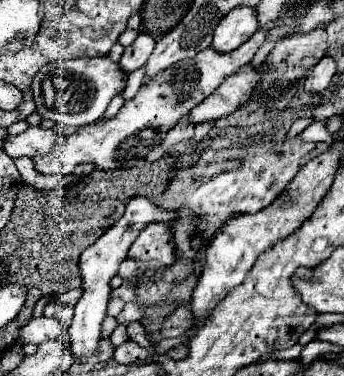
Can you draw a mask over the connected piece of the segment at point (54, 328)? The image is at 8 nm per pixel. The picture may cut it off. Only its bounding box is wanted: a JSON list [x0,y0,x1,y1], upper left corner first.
[18,318,62,344]

